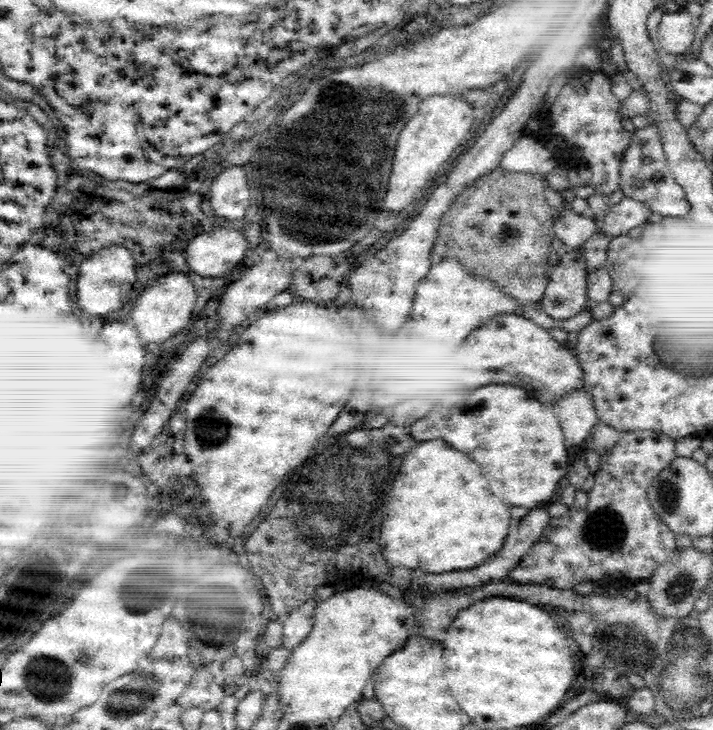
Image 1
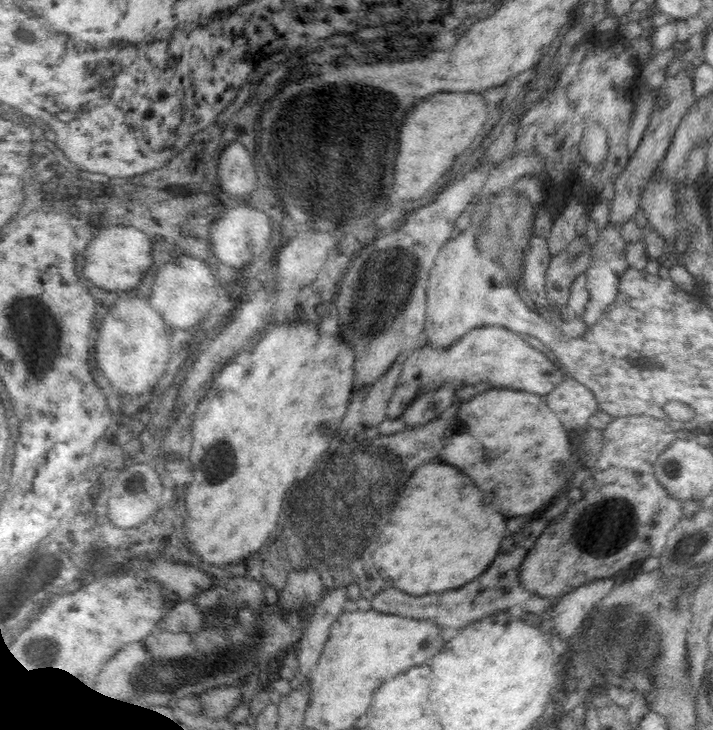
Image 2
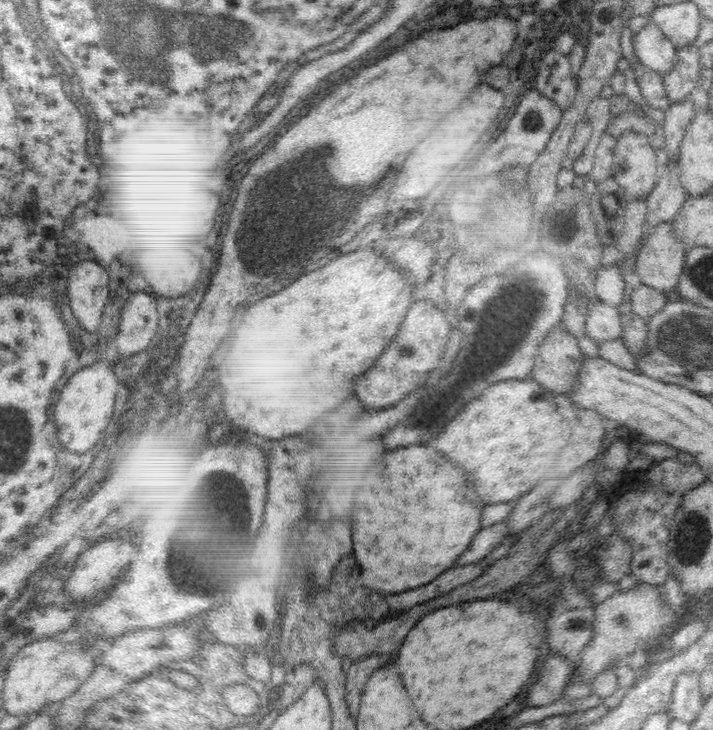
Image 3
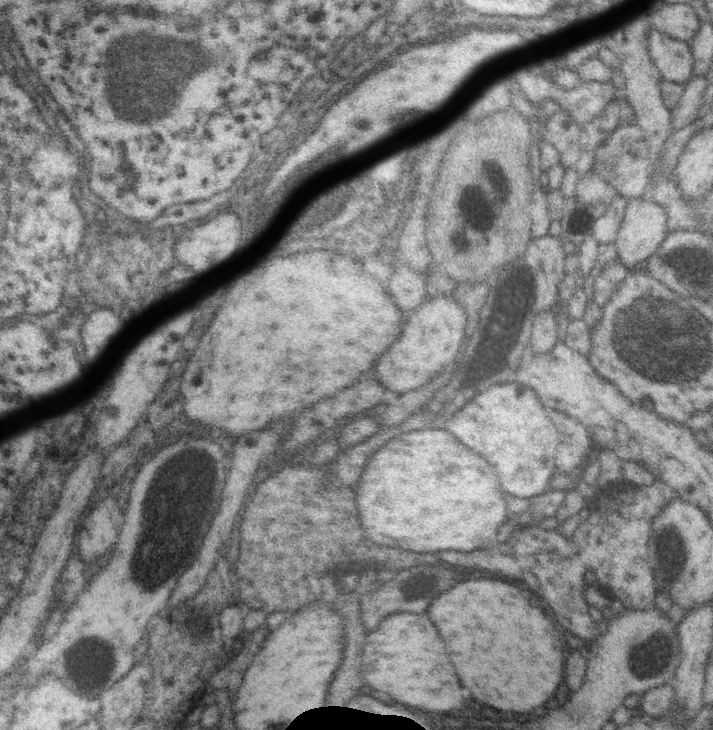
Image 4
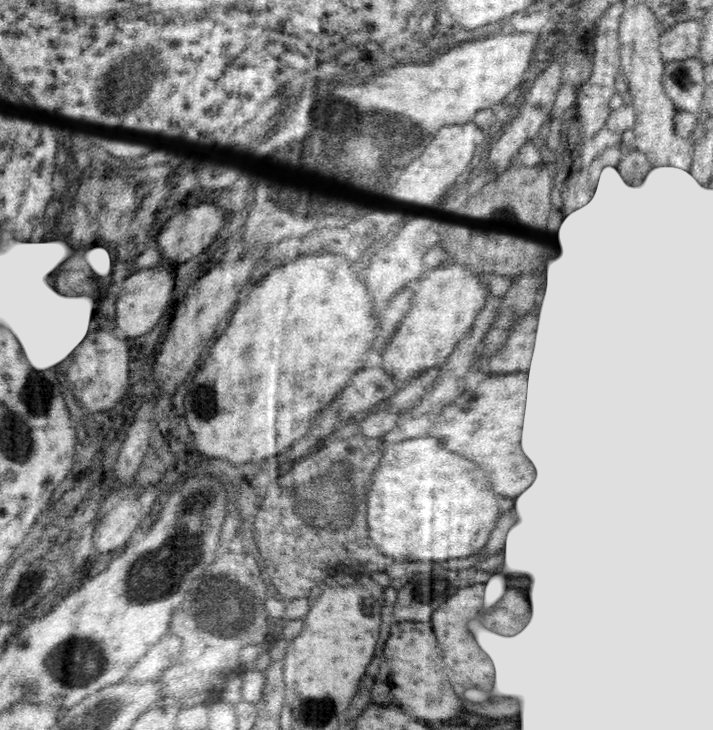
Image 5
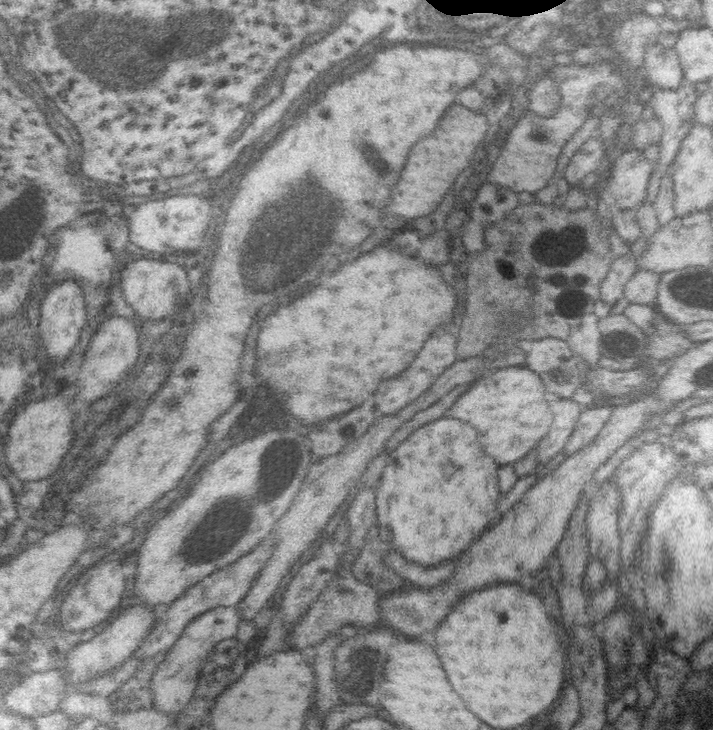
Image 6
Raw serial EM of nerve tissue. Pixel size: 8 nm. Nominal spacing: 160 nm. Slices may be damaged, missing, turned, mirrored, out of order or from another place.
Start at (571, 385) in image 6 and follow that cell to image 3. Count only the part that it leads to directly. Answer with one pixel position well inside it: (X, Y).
(559, 356)

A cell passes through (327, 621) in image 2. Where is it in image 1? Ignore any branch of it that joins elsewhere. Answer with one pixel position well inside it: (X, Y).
(296, 629)

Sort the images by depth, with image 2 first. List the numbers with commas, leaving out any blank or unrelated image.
2, 1, 5, 4, 3, 6

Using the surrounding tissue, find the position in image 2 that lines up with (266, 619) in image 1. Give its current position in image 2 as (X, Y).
(274, 637)

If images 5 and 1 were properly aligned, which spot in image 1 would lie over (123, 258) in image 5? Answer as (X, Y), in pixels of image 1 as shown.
(136, 269)

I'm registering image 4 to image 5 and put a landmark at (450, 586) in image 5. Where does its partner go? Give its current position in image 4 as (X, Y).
(459, 579)

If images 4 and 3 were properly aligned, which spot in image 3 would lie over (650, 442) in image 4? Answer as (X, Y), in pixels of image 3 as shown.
(678, 423)

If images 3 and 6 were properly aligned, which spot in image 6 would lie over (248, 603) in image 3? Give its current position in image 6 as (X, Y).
(239, 572)

